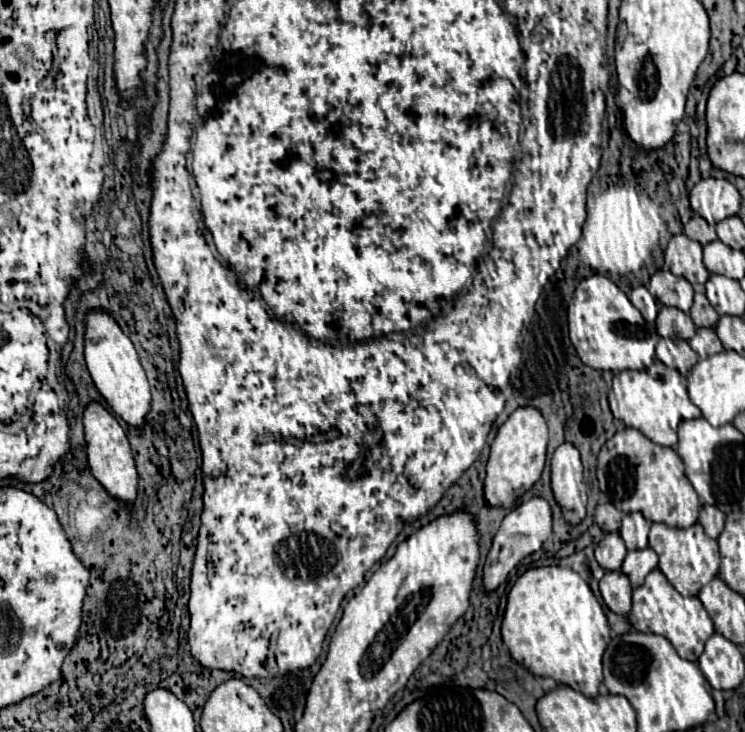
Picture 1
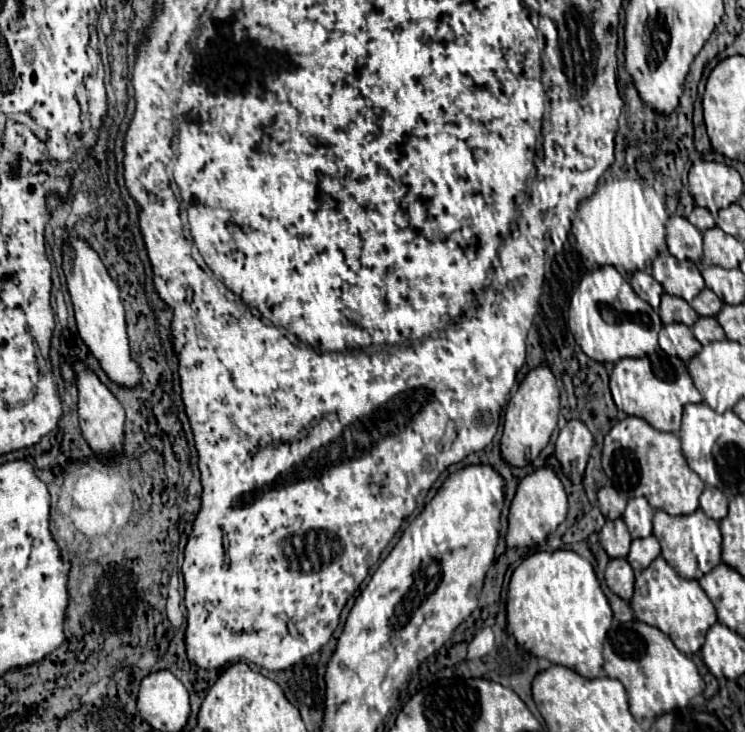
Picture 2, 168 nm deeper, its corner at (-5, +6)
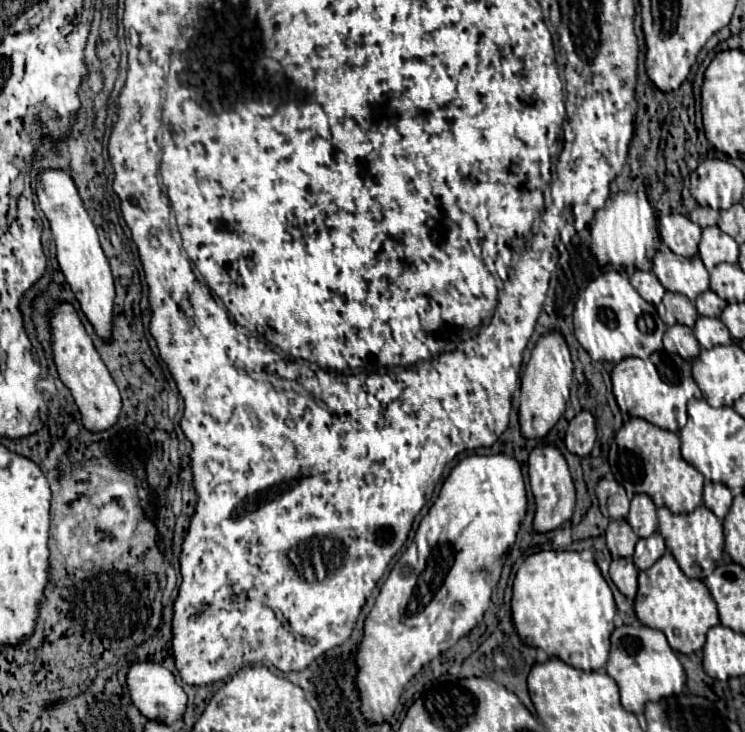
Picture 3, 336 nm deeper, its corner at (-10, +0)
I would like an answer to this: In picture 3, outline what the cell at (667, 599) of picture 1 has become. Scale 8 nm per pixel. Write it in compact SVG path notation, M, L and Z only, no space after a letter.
M670 553L660 557L650 569L640 571L634 611L642 625L662 631L670 647L682 655L702 651L706 631L720 623L718 609L708 587L698 579L688 579Z

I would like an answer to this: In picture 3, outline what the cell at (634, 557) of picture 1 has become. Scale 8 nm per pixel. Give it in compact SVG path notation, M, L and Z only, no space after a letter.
M654 533L646 539L640 539L636 545L636 553L634 553L634 565L644 571L650 569L662 555L664 555L666 547L664 547L664 539L660 533Z

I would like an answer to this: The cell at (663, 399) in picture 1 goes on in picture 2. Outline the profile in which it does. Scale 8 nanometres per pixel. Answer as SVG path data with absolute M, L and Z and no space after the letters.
M661 351L651 355L651 357L653 359L641 357L641 359L621 359L621 361L617 361L615 369L611 373L611 391L617 393L619 409L623 409L627 415L641 417L659 431L679 433L683 407L687 403L701 403L703 401L701 393L695 389L691 377L687 373L687 367L679 357L669 357Z

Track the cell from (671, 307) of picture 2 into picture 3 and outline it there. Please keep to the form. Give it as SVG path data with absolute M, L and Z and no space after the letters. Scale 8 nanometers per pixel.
M670 291L664 295L664 299L657 306L657 313L668 326L680 323L694 327L694 323L698 319L698 311L690 303L690 299L680 295L680 293L670 293Z

